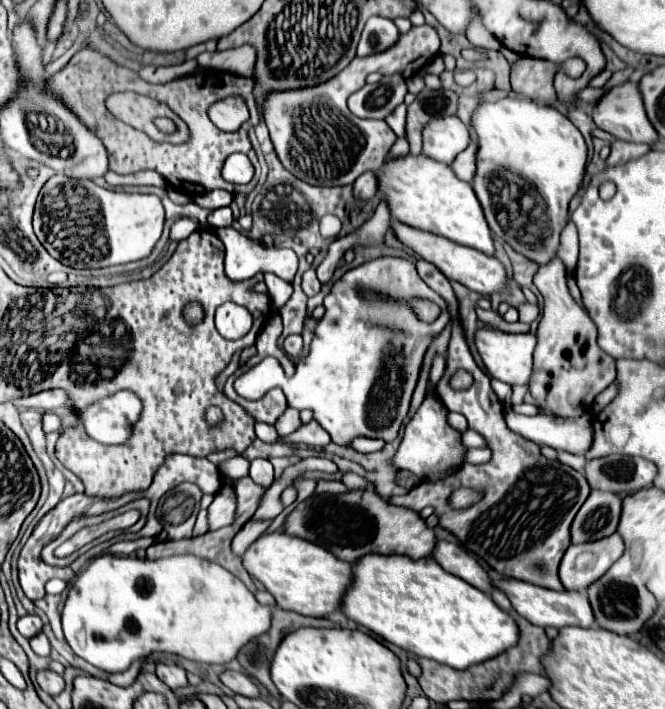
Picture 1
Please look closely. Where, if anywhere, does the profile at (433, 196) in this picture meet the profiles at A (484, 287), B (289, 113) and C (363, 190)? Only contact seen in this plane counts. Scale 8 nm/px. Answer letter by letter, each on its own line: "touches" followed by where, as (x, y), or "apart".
A: touches (442, 236)
B: touches (381, 163)
C: touches (376, 182)

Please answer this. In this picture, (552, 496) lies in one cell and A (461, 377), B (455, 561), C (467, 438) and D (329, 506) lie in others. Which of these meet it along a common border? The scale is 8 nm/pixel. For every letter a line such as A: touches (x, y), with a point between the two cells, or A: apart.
A: touches (453, 376)
B: touches (470, 552)
C: touches (480, 435)
D: touches (403, 506)

